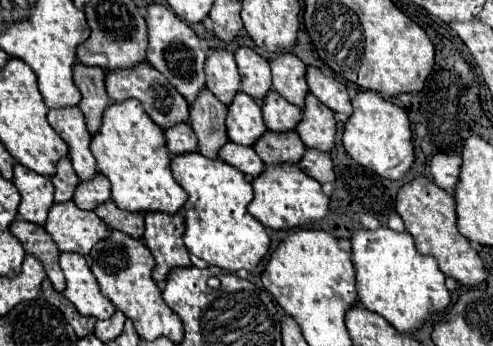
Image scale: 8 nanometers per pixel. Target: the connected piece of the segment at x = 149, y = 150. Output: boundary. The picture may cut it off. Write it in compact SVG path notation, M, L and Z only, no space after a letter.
M125 100L111 104L103 114L99 134L91 140L91 152L97 160L99 172L105 174L113 186L113 202L127 212L167 212L175 214L185 206L185 190L171 174L171 156L165 146L165 134L145 114L141 102Z

